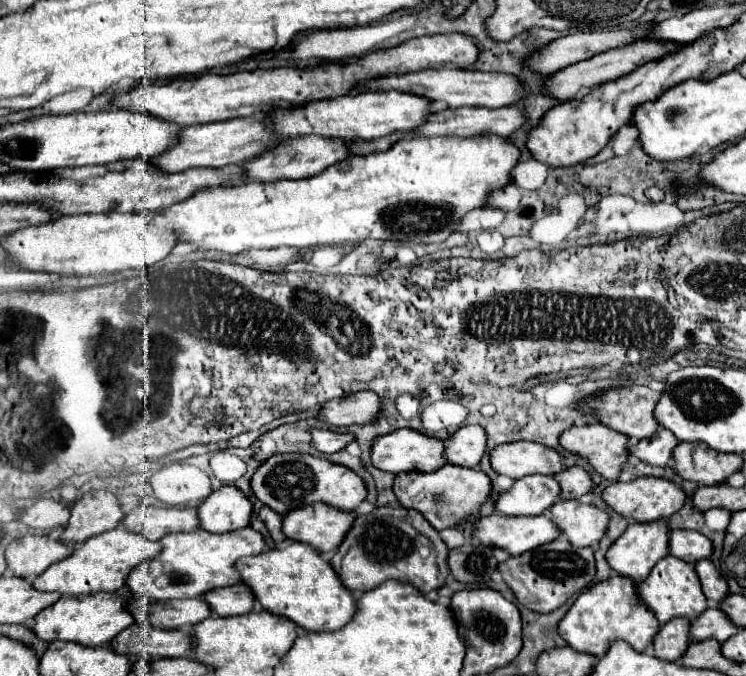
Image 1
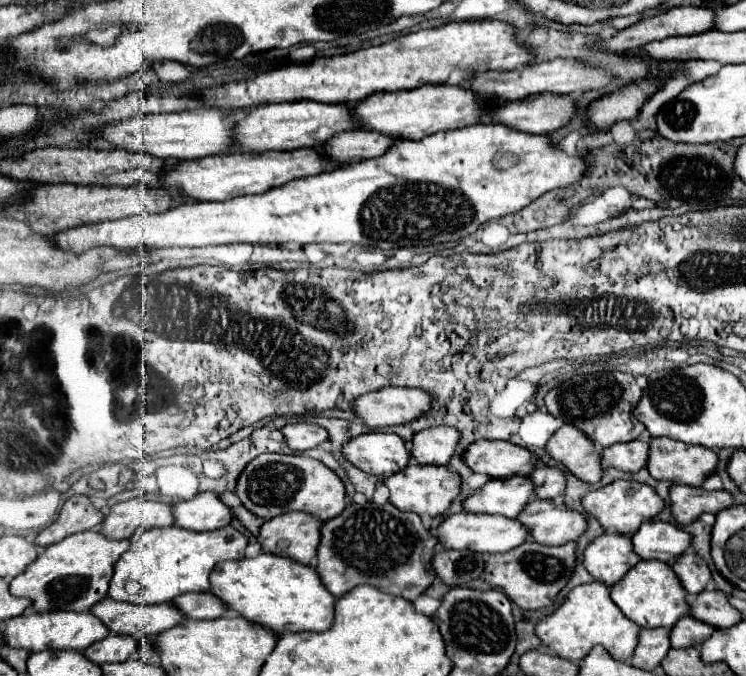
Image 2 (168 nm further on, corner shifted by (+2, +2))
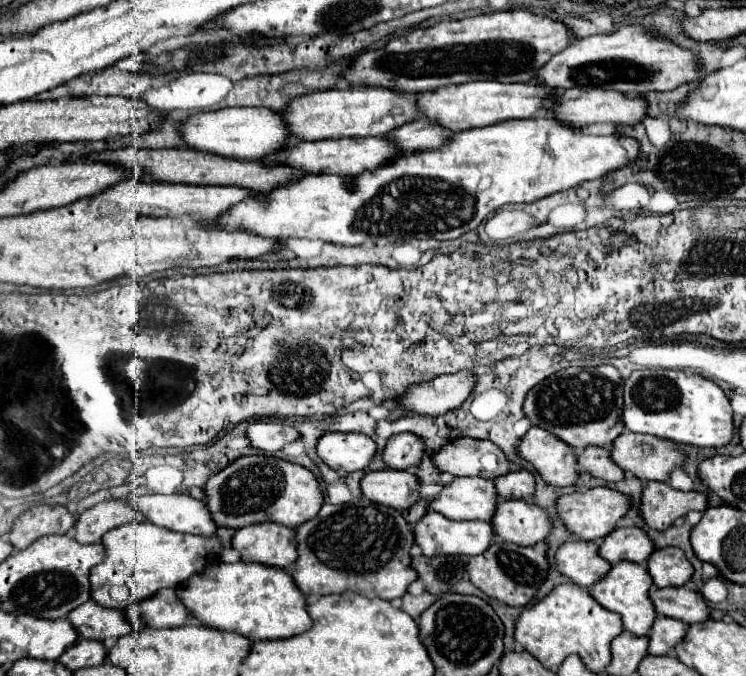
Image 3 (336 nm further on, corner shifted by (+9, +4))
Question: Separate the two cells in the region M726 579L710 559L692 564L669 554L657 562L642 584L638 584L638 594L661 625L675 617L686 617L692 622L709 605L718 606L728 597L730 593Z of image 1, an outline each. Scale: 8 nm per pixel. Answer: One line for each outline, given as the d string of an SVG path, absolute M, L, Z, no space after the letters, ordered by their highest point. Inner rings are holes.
M671 554L658 561L647 579L638 584L638 594L644 604L655 613L655 618L661 625L675 617L686 617L692 622L709 606L694 564L673 557Z
M703 559L698 563L694 563L695 572L699 576L703 593L708 599L708 604L718 606L723 599L728 597L729 585L727 577L712 563L710 559Z

